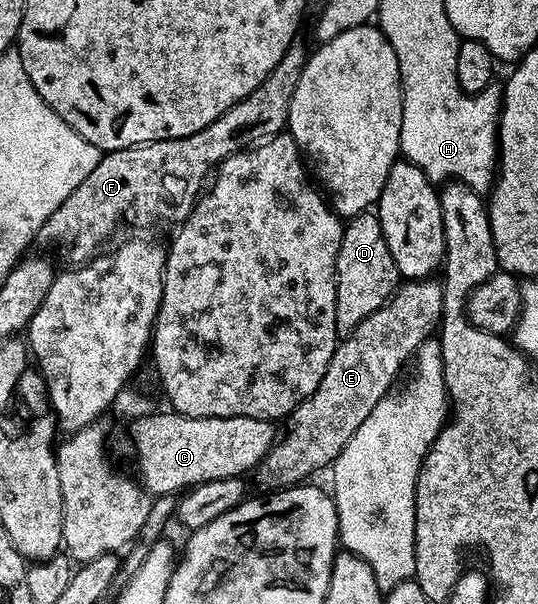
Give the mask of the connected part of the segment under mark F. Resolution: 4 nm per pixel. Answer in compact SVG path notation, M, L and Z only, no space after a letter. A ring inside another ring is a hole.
M296 39L284 51L284 59L272 67L268 79L208 127L187 137L149 141L123 149L111 149L98 158L96 167L84 183L48 215L40 227L36 241L51 245L58 252L57 260L66 267L77 267L93 261L103 252L106 240L127 221L134 229L154 229L157 225L177 227L188 219L204 192L208 178L224 159L252 149L287 128L292 95L306 66L308 48ZM206 181L206 182L205 182ZM203 184L203 185L202 185Z

